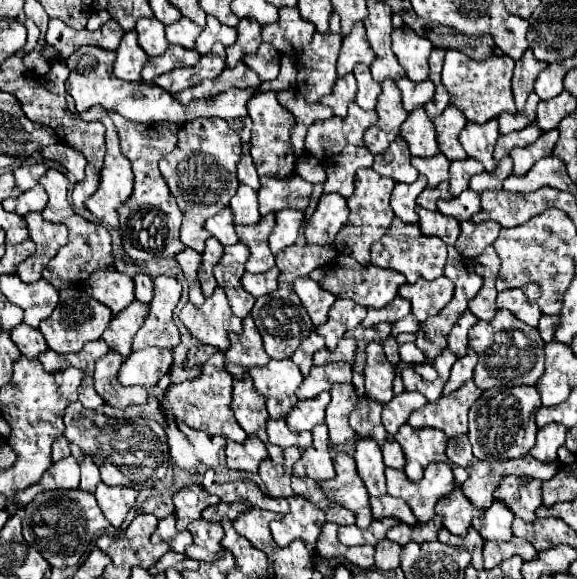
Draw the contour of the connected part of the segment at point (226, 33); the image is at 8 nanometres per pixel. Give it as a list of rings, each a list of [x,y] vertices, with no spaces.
[[[211,17],[211,19],[207,19],[205,29],[201,31],[201,35],[195,41],[195,51],[199,51],[203,55],[203,53],[209,53],[215,43],[223,43],[225,47],[229,47],[235,43],[235,39],[237,39],[235,29],[219,23],[219,19]]]

